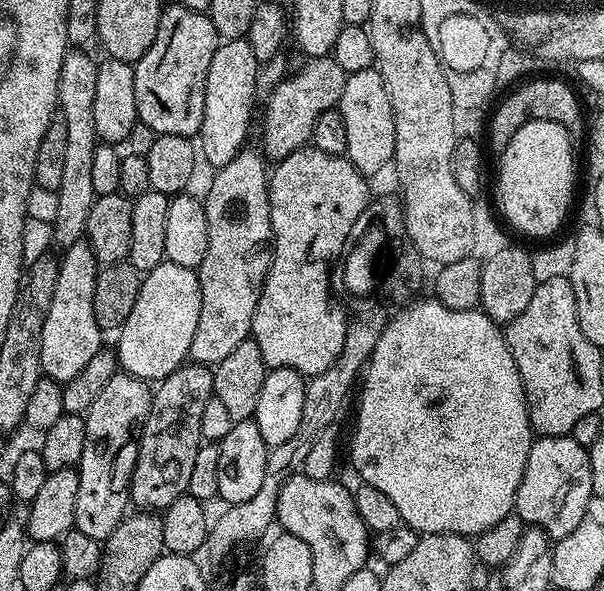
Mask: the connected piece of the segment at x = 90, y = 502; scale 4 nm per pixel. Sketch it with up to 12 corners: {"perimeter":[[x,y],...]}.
{"perimeter":[[116,372],[85,413],[74,529],[128,513],[152,387]]}

